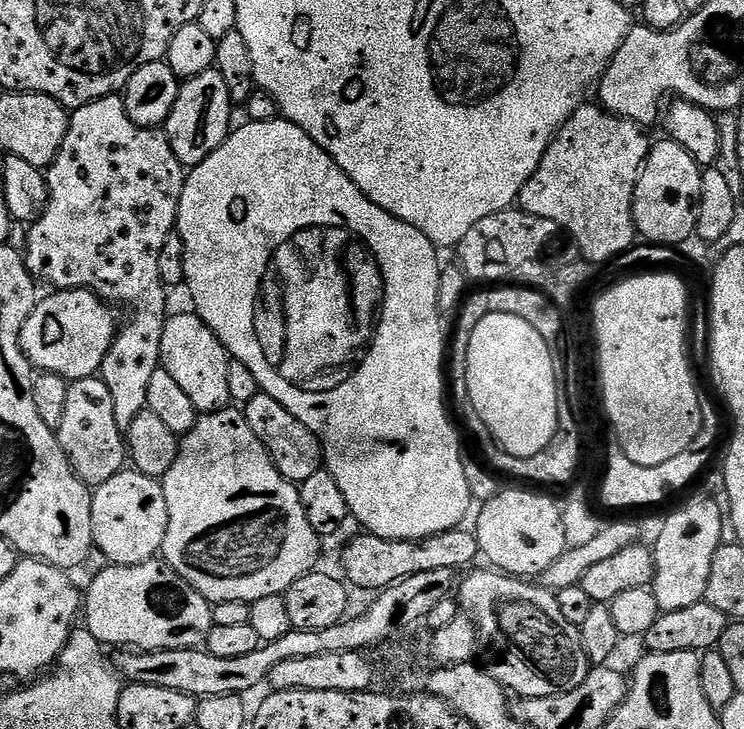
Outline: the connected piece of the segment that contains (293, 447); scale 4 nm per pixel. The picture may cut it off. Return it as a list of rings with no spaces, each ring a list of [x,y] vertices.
[[[261,394],[250,398],[242,411],[246,422],[250,422],[250,430],[258,434],[258,442],[266,446],[274,466],[278,466],[287,480],[298,486],[306,478],[322,471],[324,449],[320,446],[320,440],[310,430],[306,430],[306,426],[302,426],[302,422],[298,422],[298,418],[294,418],[286,406],[282,406],[282,402],[274,402],[274,398]]]

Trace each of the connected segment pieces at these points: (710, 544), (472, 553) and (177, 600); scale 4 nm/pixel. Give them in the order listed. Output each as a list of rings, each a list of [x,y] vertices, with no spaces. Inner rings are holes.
[[[692,500],[665,518],[654,543],[656,572],[650,585],[661,612],[686,610],[686,606],[704,600],[706,582],[710,582],[710,562],[714,562],[714,554],[725,539],[724,528],[726,532],[725,513],[723,516],[712,500]]]
[[[467,527],[451,528],[449,532],[439,532],[421,540],[383,540],[381,536],[361,534],[345,544],[344,572],[347,583],[353,589],[376,588],[383,590],[400,580],[410,578],[414,574],[427,574],[429,570],[450,570],[456,572],[460,568],[467,569],[481,555],[476,541],[475,531]]]
[[[163,559],[147,560],[134,566],[114,564],[106,567],[97,576],[91,577],[90,585],[82,600],[82,620],[90,634],[98,638],[105,646],[124,644],[128,650],[157,652],[158,650],[203,649],[208,643],[208,631],[211,630],[212,605],[194,586],[190,586]]]

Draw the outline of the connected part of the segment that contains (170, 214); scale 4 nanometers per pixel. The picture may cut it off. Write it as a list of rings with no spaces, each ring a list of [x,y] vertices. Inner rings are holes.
[[[100,94],[87,102],[81,103],[77,112],[71,113],[68,121],[68,133],[58,150],[56,160],[48,165],[46,169],[46,179],[48,182],[48,205],[42,214],[42,218],[28,228],[28,246],[23,249],[22,255],[25,264],[28,265],[29,272],[33,277],[45,280],[56,290],[66,288],[86,288],[90,292],[95,292],[101,300],[111,302],[113,305],[122,307],[128,311],[128,325],[121,327],[116,333],[116,341],[110,346],[106,354],[104,364],[99,370],[99,375],[110,386],[110,394],[114,398],[114,422],[118,422],[121,430],[126,430],[138,418],[138,414],[146,411],[148,403],[146,402],[146,389],[150,386],[150,377],[161,368],[160,351],[162,350],[162,330],[164,321],[170,315],[168,309],[168,296],[163,281],[160,280],[158,272],[158,258],[161,257],[163,243],[167,236],[174,232],[176,228],[176,215],[180,209],[180,199],[186,179],[186,168],[178,162],[174,150],[170,146],[167,135],[163,131],[155,128],[143,128],[135,124],[126,114],[126,106],[123,99],[116,94]]]

